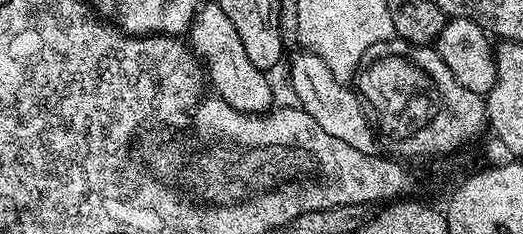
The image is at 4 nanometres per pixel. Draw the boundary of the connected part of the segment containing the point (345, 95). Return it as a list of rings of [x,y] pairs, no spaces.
[[[310,52],[302,53],[291,58],[291,90],[295,93],[294,101],[305,113],[313,116],[313,120],[317,120],[317,124],[321,124],[321,128],[325,128],[329,136],[349,144],[349,148],[357,148],[357,152],[380,153],[377,131],[364,107],[363,99],[346,81],[333,76],[321,56]]]

